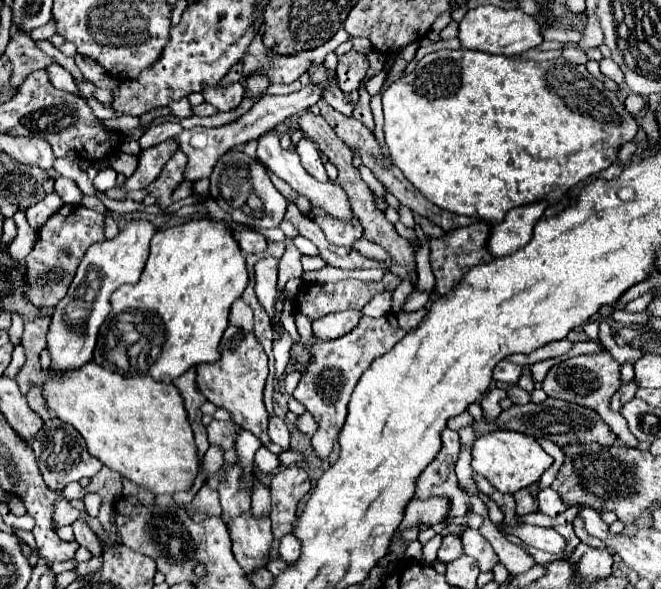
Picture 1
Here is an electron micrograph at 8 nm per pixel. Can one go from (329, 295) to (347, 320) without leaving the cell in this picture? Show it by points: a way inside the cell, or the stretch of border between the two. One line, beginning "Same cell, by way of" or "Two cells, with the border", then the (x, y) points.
Two cells, with the border (312, 321), (317, 321), (319, 318), (325, 317), (327, 314), (342, 312), (343, 310), (353, 309), (361, 311)

